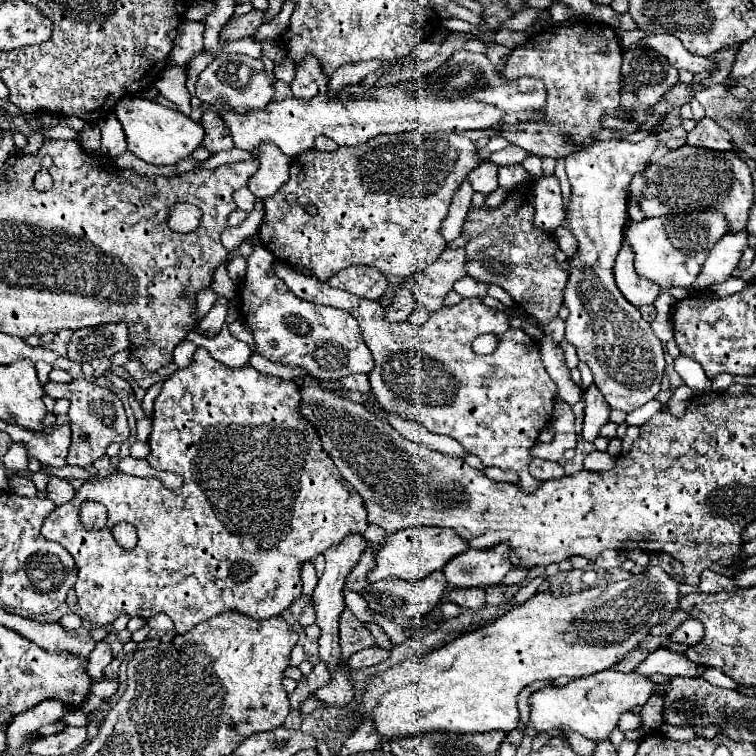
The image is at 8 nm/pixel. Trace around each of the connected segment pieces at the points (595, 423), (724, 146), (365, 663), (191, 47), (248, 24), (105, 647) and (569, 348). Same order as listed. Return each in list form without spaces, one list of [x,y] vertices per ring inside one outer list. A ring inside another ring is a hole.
[[[592,384],[584,392],[584,402],[586,402],[586,418],[584,418],[584,428],[582,428],[582,438],[586,442],[594,442],[596,436],[600,434],[600,428],[610,422],[610,408],[606,406],[606,400],[602,398],[600,390],[596,384]]]
[[[704,118],[700,122],[696,122],[696,128],[686,134],[686,140],[690,146],[702,146],[702,148],[710,148],[710,150],[732,150],[732,138],[730,134],[720,128],[712,118]]]
[[[366,648],[366,650],[360,650],[358,654],[354,654],[350,660],[348,660],[348,666],[352,670],[362,670],[362,668],[368,668],[368,666],[374,666],[374,664],[380,664],[382,660],[386,660],[390,656],[388,650],[382,650],[382,648]]]
[[[180,22],[178,26],[180,36],[174,40],[174,48],[172,48],[172,56],[170,56],[170,66],[182,66],[182,64],[190,64],[192,58],[204,48],[202,42],[202,32],[204,32],[204,24],[202,22]]]
[[[252,10],[248,14],[244,14],[244,16],[232,16],[224,24],[220,36],[226,38],[228,42],[238,40],[238,38],[250,38],[256,32],[256,28],[262,24],[260,18],[262,18],[262,12],[258,12],[258,10]]]
[[[98,642],[96,650],[90,654],[88,658],[88,674],[92,680],[100,680],[104,678],[104,668],[112,662],[114,654],[112,654],[112,648],[108,642]]]
[[[562,340],[560,342],[562,350],[564,350],[564,358],[566,358],[566,366],[568,368],[576,368],[578,366],[578,356],[576,356],[576,348],[568,342],[568,340]]]

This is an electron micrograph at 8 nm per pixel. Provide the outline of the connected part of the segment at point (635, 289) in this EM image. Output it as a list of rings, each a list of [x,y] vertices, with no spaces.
[[[630,244],[622,246],[622,250],[616,256],[614,278],[616,278],[616,286],[620,288],[624,298],[630,304],[634,304],[636,308],[644,306],[644,304],[652,304],[660,294],[660,286],[656,282],[650,282],[648,278],[642,278],[636,274],[634,250]]]

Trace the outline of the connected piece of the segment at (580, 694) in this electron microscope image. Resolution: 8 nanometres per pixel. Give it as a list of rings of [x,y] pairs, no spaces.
[[[606,670],[606,672],[592,674],[590,678],[578,678],[562,688],[546,686],[534,692],[530,696],[530,702],[532,702],[530,720],[540,734],[558,730],[560,726],[570,726],[572,730],[584,734],[586,738],[598,742],[610,736],[610,732],[618,724],[620,714],[632,710],[634,706],[644,706],[646,700],[656,692],[666,694],[668,686],[654,684],[650,676],[640,676],[636,672],[624,674],[616,670]]]

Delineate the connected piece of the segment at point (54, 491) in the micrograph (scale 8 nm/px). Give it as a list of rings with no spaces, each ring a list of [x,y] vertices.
[[[50,478],[46,490],[48,490],[48,498],[50,498],[56,506],[72,500],[72,496],[76,494],[76,490],[74,490],[74,488],[70,486],[70,482],[64,480],[64,478]]]

